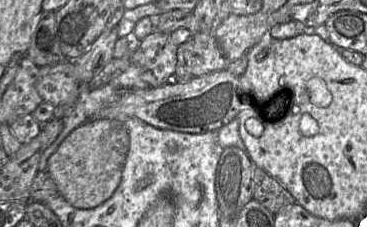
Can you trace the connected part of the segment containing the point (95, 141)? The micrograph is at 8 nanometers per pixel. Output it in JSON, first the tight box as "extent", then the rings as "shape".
{"extent":[46,121,129,209],"shape":[[[88,121],[66,136],[48,159],[46,171],[68,203],[78,209],[93,209],[108,200],[119,186],[129,147],[129,133],[122,121]]]}

